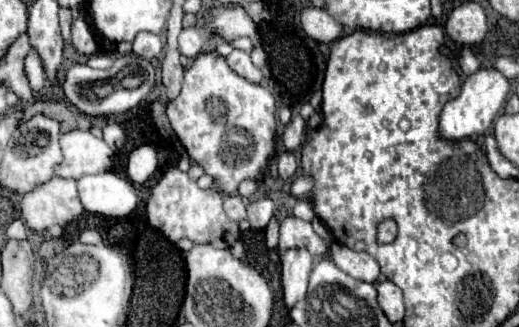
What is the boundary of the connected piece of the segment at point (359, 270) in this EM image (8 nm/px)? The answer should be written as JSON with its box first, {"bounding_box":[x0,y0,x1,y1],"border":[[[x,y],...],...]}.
{"bounding_box":[331,242,379,284],"border":[[[333,242],[331,244],[331,258],[343,272],[353,276],[355,280],[369,282],[369,284],[377,282],[379,264],[367,252],[353,252],[347,246],[339,246],[337,242]]]}

